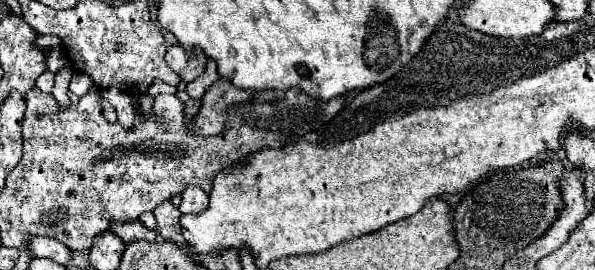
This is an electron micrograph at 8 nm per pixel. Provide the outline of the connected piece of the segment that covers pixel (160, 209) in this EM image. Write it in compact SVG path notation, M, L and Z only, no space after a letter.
M170 200L158 204L154 208L154 216L158 222L158 232L164 240L176 242L178 246L184 248L184 238L182 238L182 228L180 228L180 210L172 206Z

